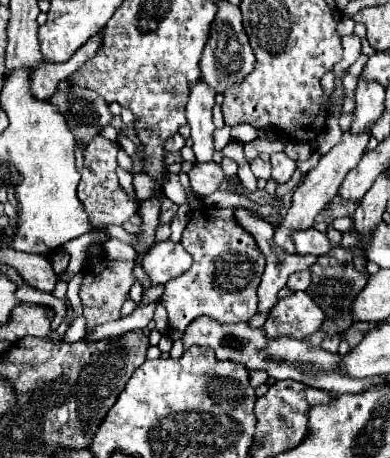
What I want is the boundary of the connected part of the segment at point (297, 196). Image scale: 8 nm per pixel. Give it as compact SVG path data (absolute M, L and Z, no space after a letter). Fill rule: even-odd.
M371 126L365 128L365 132L359 132L359 134L353 134L351 130L345 130L343 132L343 138L337 146L333 146L325 156L321 156L319 164L309 170L301 182L301 186L295 190L293 194L293 202L291 202L291 208L287 212L287 216L281 220L281 228L275 230L275 242L285 248L287 252L295 254L295 248L293 248L293 242L289 240L289 232L295 232L295 230L305 230L305 228L311 228L315 224L315 216L327 206L327 202L337 196L337 188L341 186L341 180L345 178L345 174L355 168L359 164L359 160L363 158L365 154L365 148L369 144L369 138L371 138Z

